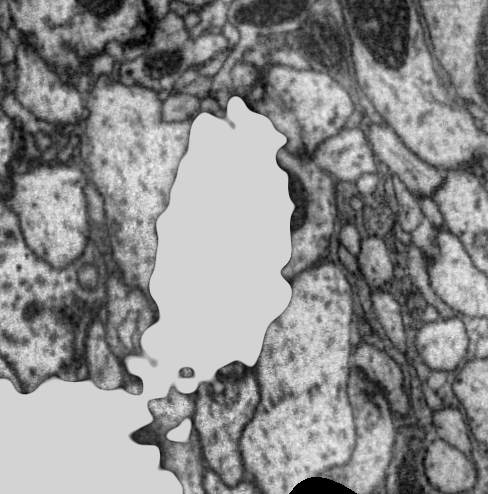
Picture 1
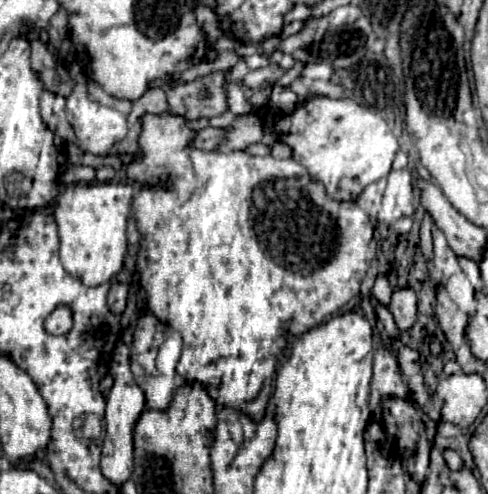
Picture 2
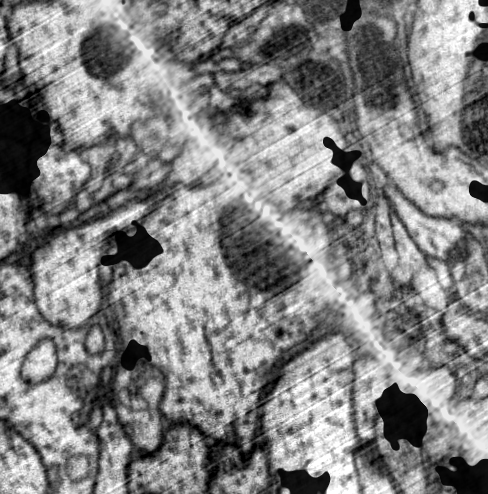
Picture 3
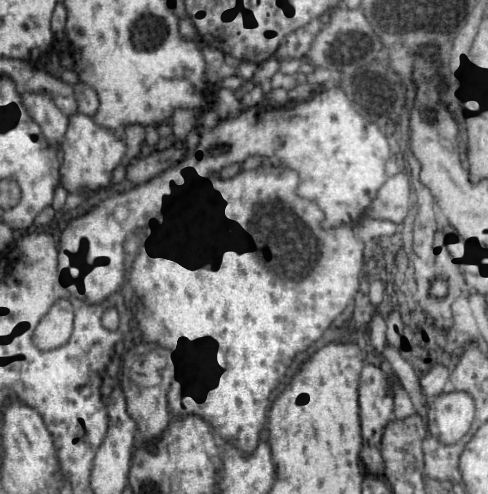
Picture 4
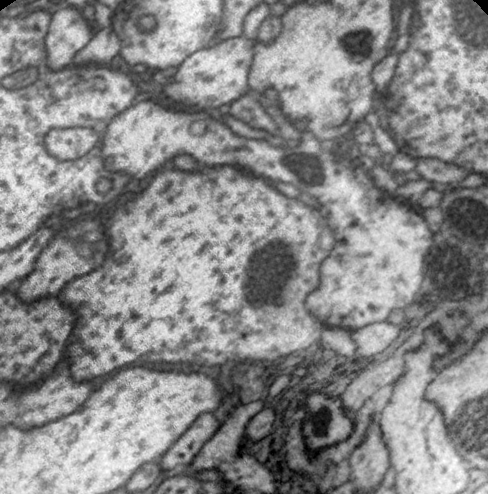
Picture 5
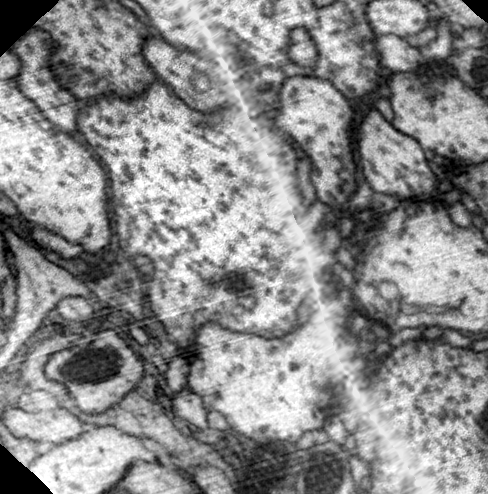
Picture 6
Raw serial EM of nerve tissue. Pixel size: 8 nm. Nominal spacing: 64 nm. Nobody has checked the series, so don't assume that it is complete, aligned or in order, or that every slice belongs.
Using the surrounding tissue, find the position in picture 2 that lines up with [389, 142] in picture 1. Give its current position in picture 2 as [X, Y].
[429, 188]

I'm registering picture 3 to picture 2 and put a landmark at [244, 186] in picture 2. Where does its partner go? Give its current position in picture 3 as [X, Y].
[210, 211]

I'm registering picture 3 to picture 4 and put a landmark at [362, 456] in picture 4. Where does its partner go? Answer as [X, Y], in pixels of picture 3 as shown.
[360, 457]

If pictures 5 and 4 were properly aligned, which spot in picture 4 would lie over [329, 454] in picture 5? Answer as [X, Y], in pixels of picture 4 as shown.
[461, 302]

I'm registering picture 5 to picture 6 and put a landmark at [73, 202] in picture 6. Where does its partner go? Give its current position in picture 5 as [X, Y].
[153, 407]

